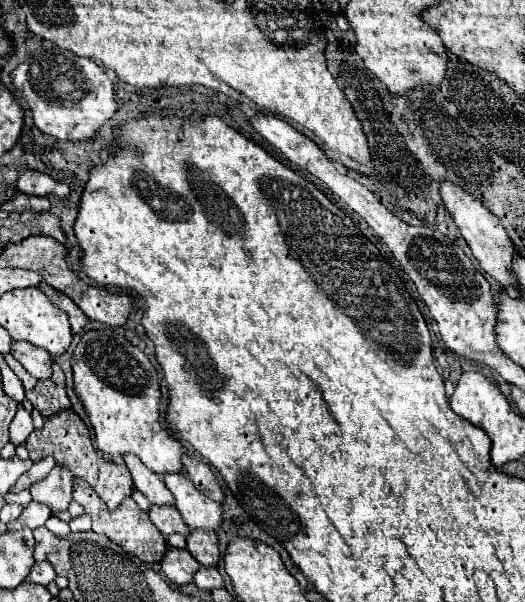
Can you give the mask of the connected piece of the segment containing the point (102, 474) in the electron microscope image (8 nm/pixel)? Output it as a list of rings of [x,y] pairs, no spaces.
[[[64,410],[60,414],[50,416],[44,426],[40,430],[34,430],[28,440],[26,440],[26,448],[30,452],[30,460],[42,460],[44,456],[54,456],[56,464],[66,466],[74,478],[82,478],[86,480],[92,490],[104,500],[108,510],[116,510],[120,506],[120,502],[124,498],[128,498],[134,490],[132,486],[132,476],[128,472],[128,468],[124,464],[116,464],[116,462],[108,462],[104,460],[92,446],[90,440],[90,430],[86,428],[86,424],[80,420],[80,416],[72,410]]]

